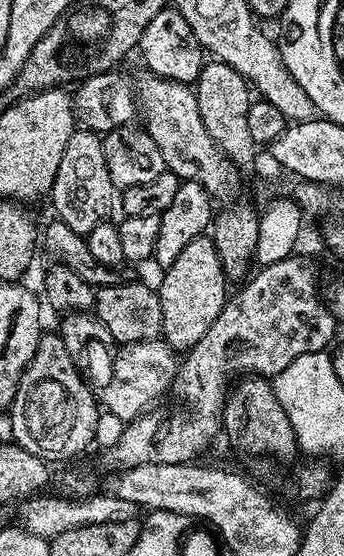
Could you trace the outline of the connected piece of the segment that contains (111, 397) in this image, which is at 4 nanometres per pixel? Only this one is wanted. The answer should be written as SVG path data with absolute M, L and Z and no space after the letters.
M163 338L141 343L125 343L119 350L120 352L112 359L111 353L104 345L93 345L87 348L82 367L86 372L87 382L93 392L98 393L99 402L106 410L125 421L131 421L155 408L156 402L164 394L166 396L169 394L176 379L178 355Z

